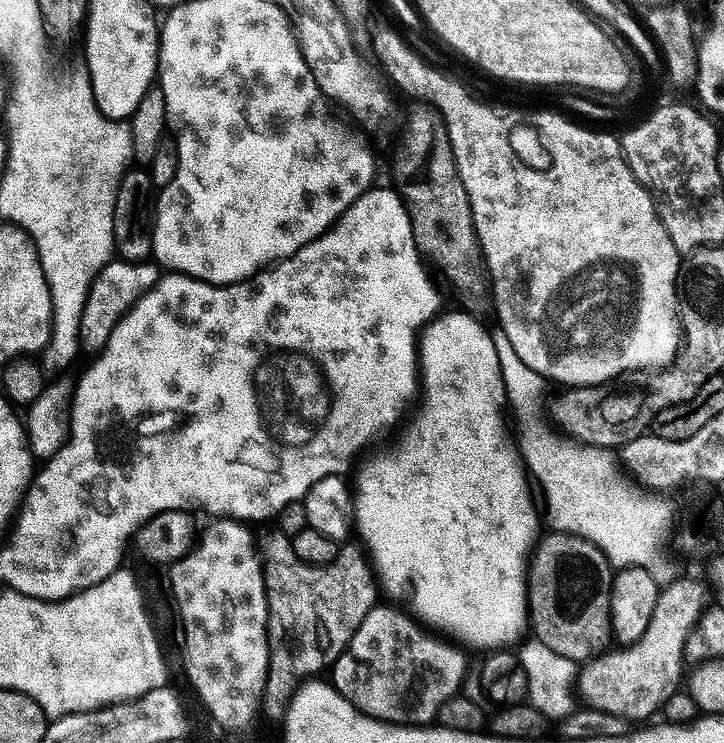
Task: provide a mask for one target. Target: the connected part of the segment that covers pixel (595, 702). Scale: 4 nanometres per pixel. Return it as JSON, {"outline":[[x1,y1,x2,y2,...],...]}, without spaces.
{"outline":[[677,578,673,584,661,587,654,614,650,614,650,626,646,626,642,638,633,644,613,647,579,669,578,692,580,688,590,707,608,716,644,722,647,716,655,712,657,715,664,703,681,687,686,672,684,647,706,607,703,586,696,580,684,579]]}

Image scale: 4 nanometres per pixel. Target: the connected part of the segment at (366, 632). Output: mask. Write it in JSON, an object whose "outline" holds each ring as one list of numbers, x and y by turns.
{"outline":[[383,606,371,608,366,618,362,618,358,630,354,630,354,638,350,638,350,642,344,647,344,652,330,669,330,683,359,712,365,712,375,720,409,726,431,725,435,721,432,719,435,716,437,719,441,715,446,701,451,700,461,691,465,653,455,643,437,638,431,631,425,630,407,611,396,606,388,607,392,608,383,608]]}

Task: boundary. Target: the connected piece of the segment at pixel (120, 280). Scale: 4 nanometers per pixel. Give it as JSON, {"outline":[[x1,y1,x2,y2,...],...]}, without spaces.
{"outline":[[111,260,96,275,88,292,86,306,80,323,81,349,91,354,99,353,109,340,114,326,133,304,157,283,160,277,159,267,152,262]]}

